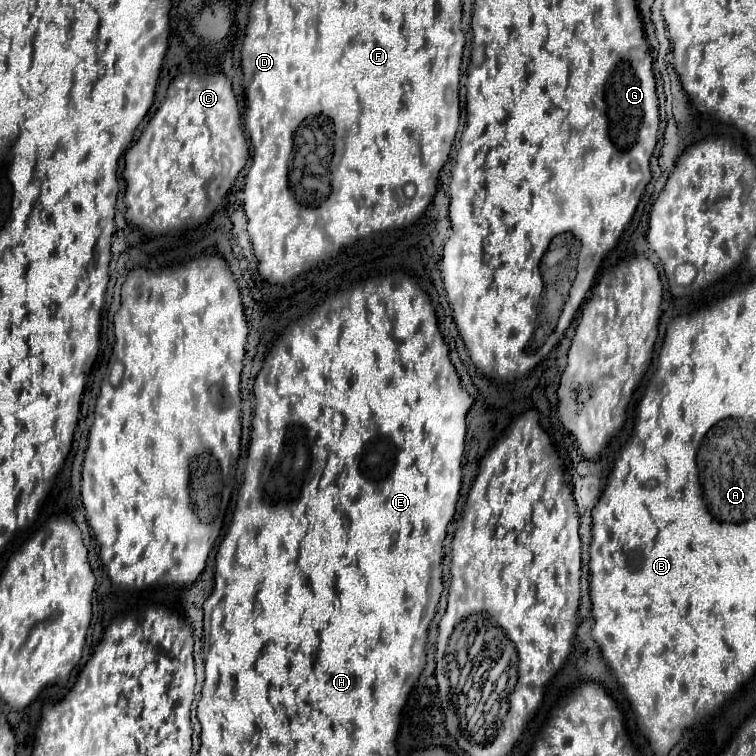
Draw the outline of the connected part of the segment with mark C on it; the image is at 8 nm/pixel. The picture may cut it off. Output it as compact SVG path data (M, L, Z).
M221 72L177 74L163 104L125 154L127 220L147 234L207 222L245 160L247 142L231 80Z

